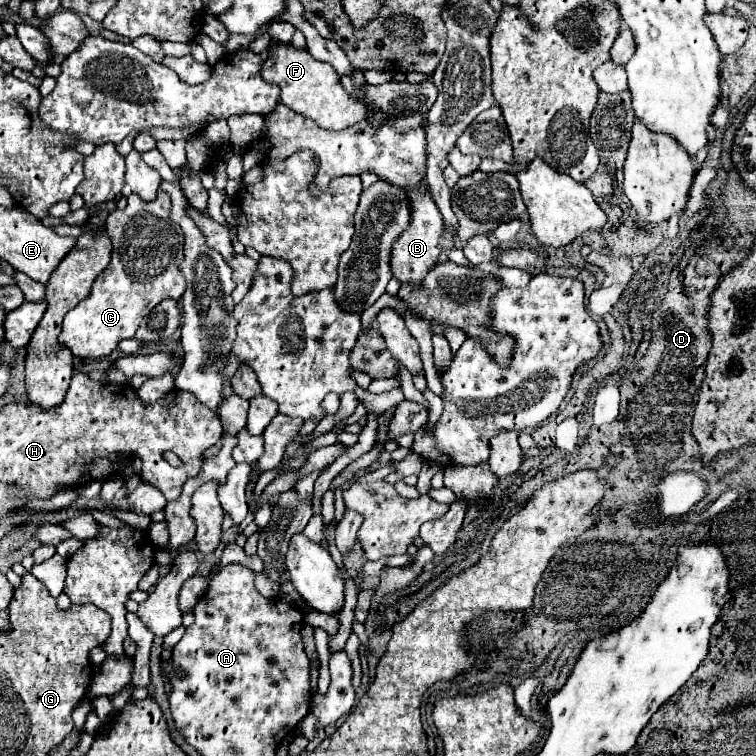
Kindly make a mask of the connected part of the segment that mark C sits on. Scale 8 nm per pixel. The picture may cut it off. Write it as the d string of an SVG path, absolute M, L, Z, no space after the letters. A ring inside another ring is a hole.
M158 190L156 200L152 202L140 202L136 194L128 196L128 204L124 210L112 210L106 218L106 232L112 238L112 260L108 268L94 280L90 296L80 302L76 308L72 308L64 318L64 328L60 332L60 344L66 346L76 358L82 360L100 360L114 352L124 338L134 338L134 332L140 326L140 320L162 300L174 298L178 300L186 290L186 280L180 274L178 264L182 262L182 246L184 246L184 234L180 228L168 220L170 212L170 198L164 194L164 190Z

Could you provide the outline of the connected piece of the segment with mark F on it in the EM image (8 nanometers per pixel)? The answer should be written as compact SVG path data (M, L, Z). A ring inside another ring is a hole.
M270 40L268 58L262 64L262 78L280 88L280 102L284 106L314 120L322 128L342 130L360 122L368 114L368 108L356 98L352 100L352 96L340 86L336 70L332 70L326 62L312 58L306 48Z

